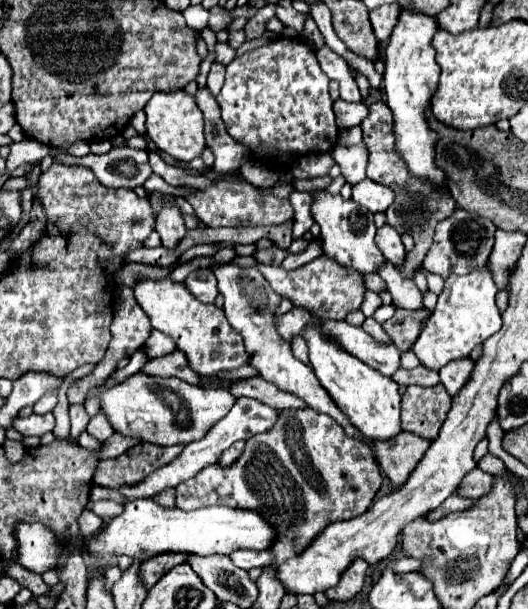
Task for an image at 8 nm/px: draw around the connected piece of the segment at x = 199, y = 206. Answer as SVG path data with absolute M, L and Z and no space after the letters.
M152 174L146 182L144 188L148 192L164 192L164 194L178 194L184 196L192 208L196 210L196 216L210 228L218 228L218 226L258 226L258 224L280 224L284 220L290 220L294 216L294 210L290 206L288 200L278 200L274 196L264 196L258 188L254 188L250 182L236 182L236 180L220 180L214 186L206 188L206 190L194 190L188 192L184 188L174 188L170 184L164 182L164 178L160 178L158 174Z

